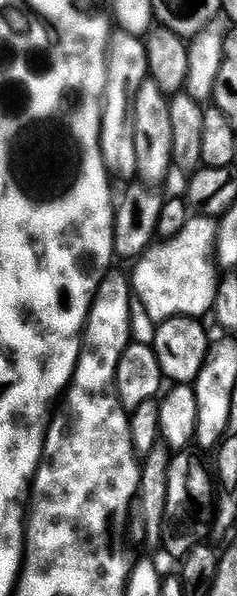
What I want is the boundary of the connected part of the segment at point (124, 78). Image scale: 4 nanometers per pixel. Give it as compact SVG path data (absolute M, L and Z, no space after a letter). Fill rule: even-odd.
M118 32L110 39L110 49L106 51L106 98L102 102L102 159L107 171L111 175L130 174L133 175L138 168L136 144L134 143L134 123L132 111L137 103L137 94L146 78L150 77L150 65L148 64L148 52L145 41L137 34Z

